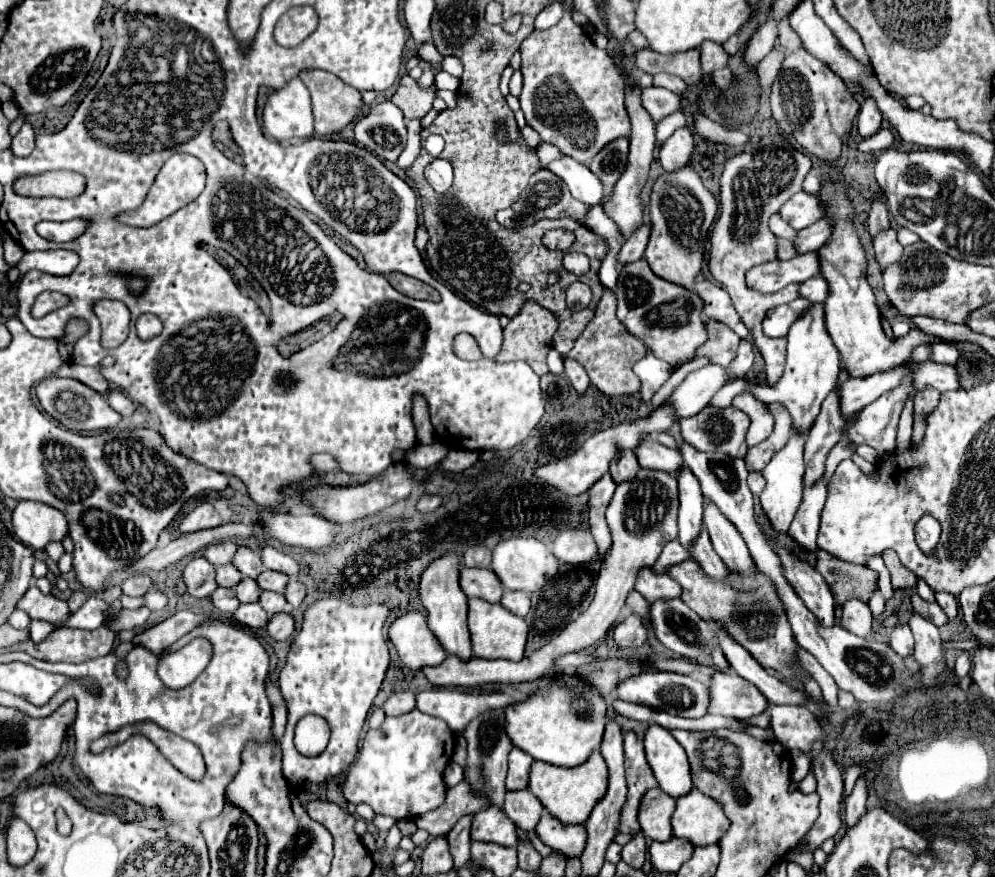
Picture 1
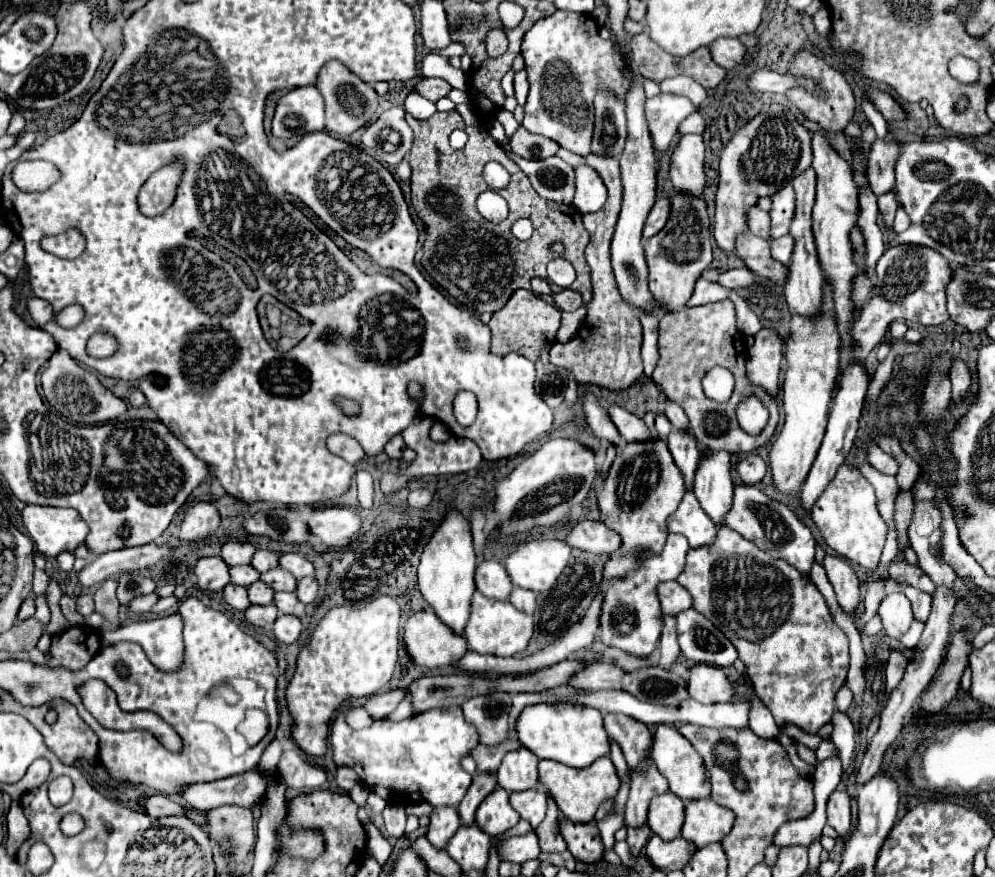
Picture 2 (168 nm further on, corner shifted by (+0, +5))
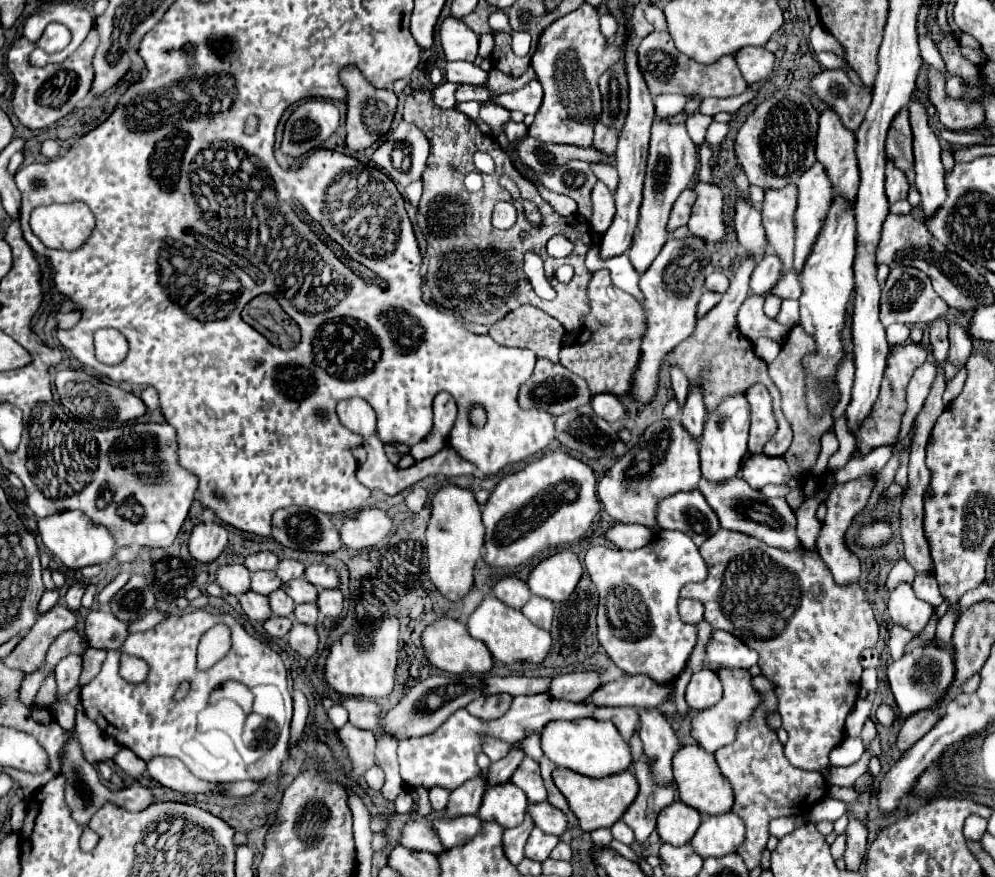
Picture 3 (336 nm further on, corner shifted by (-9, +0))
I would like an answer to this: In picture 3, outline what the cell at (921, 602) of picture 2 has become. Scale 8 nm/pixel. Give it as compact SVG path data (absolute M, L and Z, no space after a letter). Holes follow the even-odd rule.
M925 574L925 576L915 576L913 580L913 592L919 600L927 600L933 608L941 606L943 598L939 594L939 588L937 588L937 580L933 574Z

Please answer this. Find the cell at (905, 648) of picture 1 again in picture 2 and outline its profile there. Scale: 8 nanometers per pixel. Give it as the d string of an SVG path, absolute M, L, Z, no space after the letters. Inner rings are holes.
M904 593L886 595L880 609L878 609L878 615L882 619L886 635L892 639L898 639L900 635L904 635L914 619L912 605L908 603Z

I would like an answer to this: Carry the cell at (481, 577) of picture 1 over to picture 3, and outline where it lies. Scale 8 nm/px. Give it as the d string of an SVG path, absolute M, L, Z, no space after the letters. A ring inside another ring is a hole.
M505 576L505 578L497 580L495 586L493 586L493 594L495 594L495 598L499 598L501 602L505 602L507 606L517 608L517 610L519 610L519 608L529 600L529 596L531 596L527 584L525 584L523 580L519 580L519 578L515 578L515 576Z

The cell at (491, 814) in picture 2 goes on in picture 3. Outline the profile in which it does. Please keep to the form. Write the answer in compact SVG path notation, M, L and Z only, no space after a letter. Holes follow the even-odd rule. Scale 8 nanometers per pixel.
M511 782L485 790L479 818L483 822L497 822L503 828L515 828L523 822L527 808L527 796Z

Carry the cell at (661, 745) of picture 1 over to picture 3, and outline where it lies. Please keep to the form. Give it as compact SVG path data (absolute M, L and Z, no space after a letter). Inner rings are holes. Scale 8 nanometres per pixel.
M691 744L691 746L679 748L673 756L673 774L675 774L679 796L687 806L699 810L701 814L723 814L731 810L733 806L731 786L725 780L725 776L719 772L715 756L705 752L701 746Z

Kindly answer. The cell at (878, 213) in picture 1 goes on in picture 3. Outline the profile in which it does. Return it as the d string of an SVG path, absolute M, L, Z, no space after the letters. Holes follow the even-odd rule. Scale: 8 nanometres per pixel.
M905 108L891 122L885 150L887 150L887 158L901 172L907 172L913 168L913 132L911 132L909 114Z

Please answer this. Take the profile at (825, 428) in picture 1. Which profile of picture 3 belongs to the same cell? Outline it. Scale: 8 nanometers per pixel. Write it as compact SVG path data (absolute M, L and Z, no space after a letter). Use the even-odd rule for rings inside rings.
M897 266L889 272L887 282L881 290L881 324L885 328L895 324L895 322L899 322L899 324L929 324L929 322L935 322L939 318L945 318L947 314L949 314L949 306L937 296L937 292L933 292L931 280L929 280L929 276L925 276L925 272L921 272L913 266Z

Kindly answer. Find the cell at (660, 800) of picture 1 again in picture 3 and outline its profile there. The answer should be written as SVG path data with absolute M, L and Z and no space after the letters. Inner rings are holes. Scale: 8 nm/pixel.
M683 802L669 804L669 808L663 808L657 816L657 832L661 840L675 846L687 844L697 832L699 824L701 814Z

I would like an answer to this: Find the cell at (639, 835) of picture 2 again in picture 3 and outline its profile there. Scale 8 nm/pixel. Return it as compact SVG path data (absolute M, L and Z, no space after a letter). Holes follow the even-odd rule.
M645 756L635 764L635 778L639 784L639 794L633 804L625 810L621 820L635 832L635 840L643 844L655 832L655 818L661 808L673 802L673 788L655 786L653 778L649 776Z

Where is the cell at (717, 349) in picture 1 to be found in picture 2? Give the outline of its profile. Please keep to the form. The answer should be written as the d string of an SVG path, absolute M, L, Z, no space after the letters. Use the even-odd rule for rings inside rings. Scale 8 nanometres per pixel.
M724 299L724 301L718 301L718 303L708 303L708 305L700 305L700 307L684 307L684 309L680 309L680 311L676 311L676 313L672 313L672 315L664 315L664 317L662 317L662 319L660 319L660 335L658 335L658 353L660 353L660 357L658 357L658 363L656 363L656 369L654 369L654 373L652 373L652 381L654 381L654 383L656 383L656 385L660 385L660 387L662 387L662 391L664 391L664 393L666 393L666 395L668 395L668 397L670 397L670 399L676 399L676 403L680 403L680 405L682 405L682 407L684 407L684 411L686 411L686 415L688 415L688 421L690 421L690 429L692 429L692 431L694 431L694 435L696 435L696 439L698 439L698 441L700 441L700 443L704 443L704 445L706 445L706 447L710 447L710 449L712 449L712 447L714 447L714 449L728 449L728 451L730 451L730 453L750 453L750 451L756 451L756 449L758 449L758 447L762 447L762 445L766 445L766 443L768 443L768 441L770 441L770 439L772 439L772 437L774 437L774 433L776 433L776 427L778 427L778 417L780 417L780 413L778 413L778 403L776 403L776 397L770 397L770 395L768 395L768 393L766 393L766 391L764 391L764 389L762 389L762 387L760 387L760 389L758 389L758 387L756 387L756 385L752 385L752 381L750 381L750 379L748 379L748 377L746 377L746 361L748 361L748 349L746 349L746 339L744 339L744 335L742 335L742 333L740 333L740 331L738 331L738 329L736 329L736 311L734 311L734 303L732 303L732 301L730 301L730 299ZM712 367L724 367L724 369L728 369L728 371L732 371L732 375L734 375L734 379L736 379L736 387L734 387L734 393L732 393L732 397L730 397L730 399L728 399L728 401L726 401L726 403L714 403L714 401L710 401L710 399L708 399L708 397L706 397L706 395L704 395L704 391L702 391L702 385L700 385L700 383L702 383L702 377L704 377L704 375L706 375L706 373L708 373L708 371L710 371L710 369L712 369ZM756 389L758 389L758 391L760 391L760 399L762 399L762 403L764 403L764 405L766 405L766 407L768 407L768 411L770 411L770 423L768 423L768 427L766 427L766 429L764 429L764 431L762 431L762 433L760 433L760 437L754 437L754 435L748 435L748 433L744 433L744 431L742 431L742 429L740 429L740 425L738 425L738 421L736 421L736 413L734 413L734 409L736 409L736 405L738 405L738 401L740 401L740 399L742 399L742 397L746 397L746 391L756 391Z

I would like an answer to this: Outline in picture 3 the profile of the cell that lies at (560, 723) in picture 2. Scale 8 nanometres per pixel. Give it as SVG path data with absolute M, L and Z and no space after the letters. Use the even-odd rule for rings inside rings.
M581 718L581 720L553 720L541 730L541 748L543 754L561 768L569 768L573 772L603 778L631 766L629 744L619 736L617 728L611 722L601 722L597 718Z

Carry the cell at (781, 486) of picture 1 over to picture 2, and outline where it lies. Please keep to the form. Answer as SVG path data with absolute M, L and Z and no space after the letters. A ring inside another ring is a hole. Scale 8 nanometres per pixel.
M826 281L822 283L820 315L816 317L792 315L784 357L788 361L788 371L782 385L786 423L774 439L770 451L770 471L774 485L780 493L796 495L820 449L840 373L840 333L832 301L832 287Z

